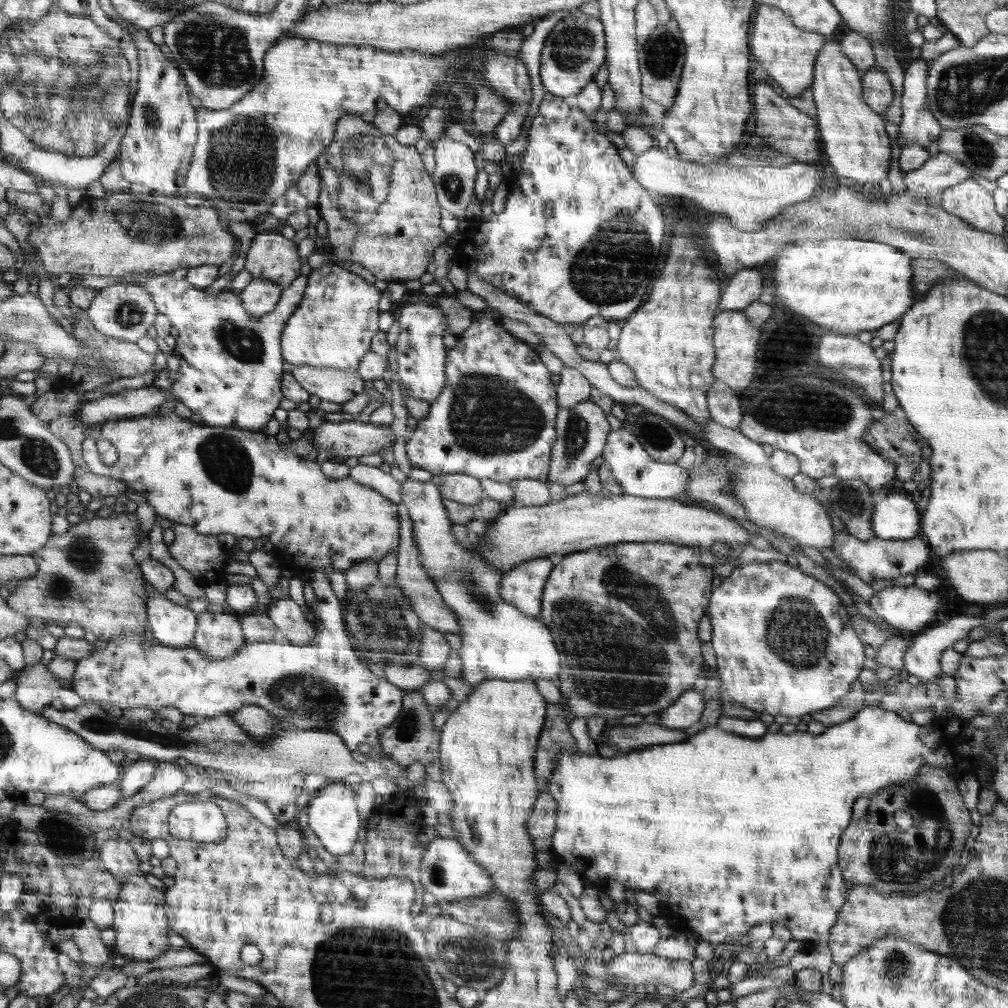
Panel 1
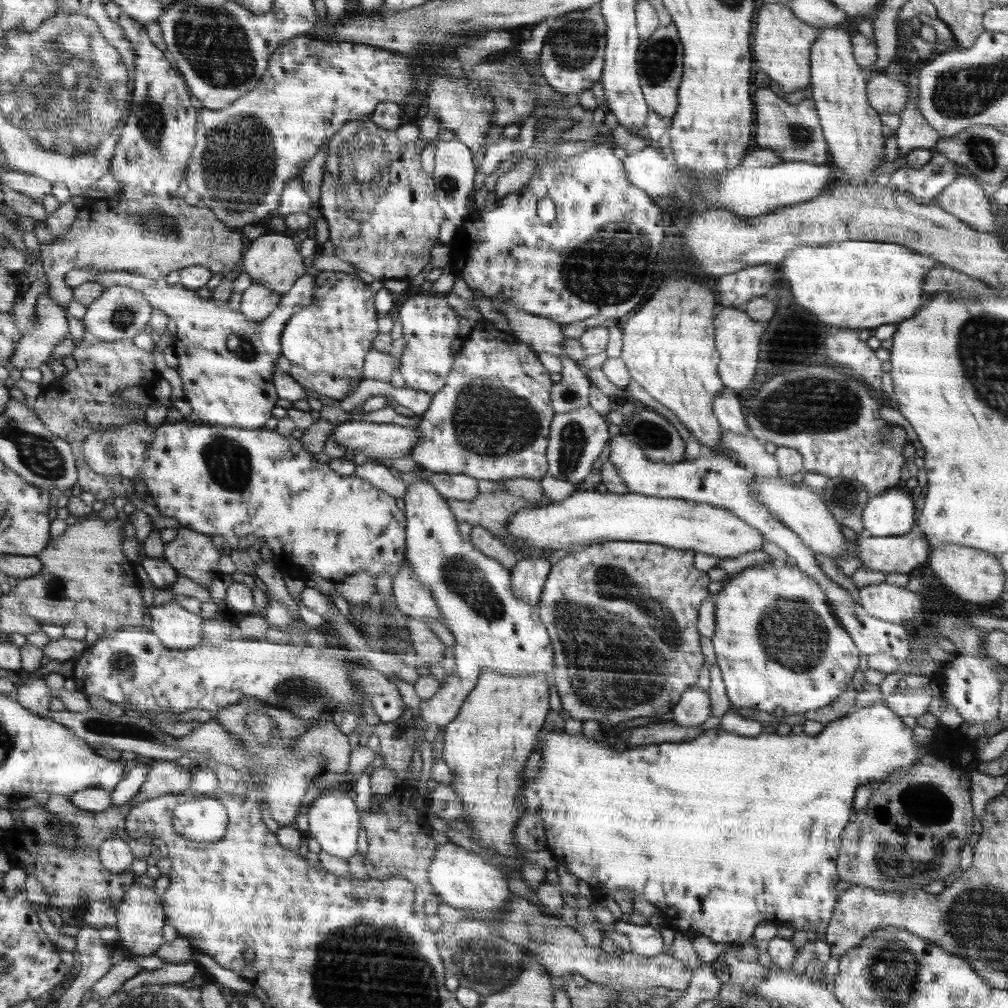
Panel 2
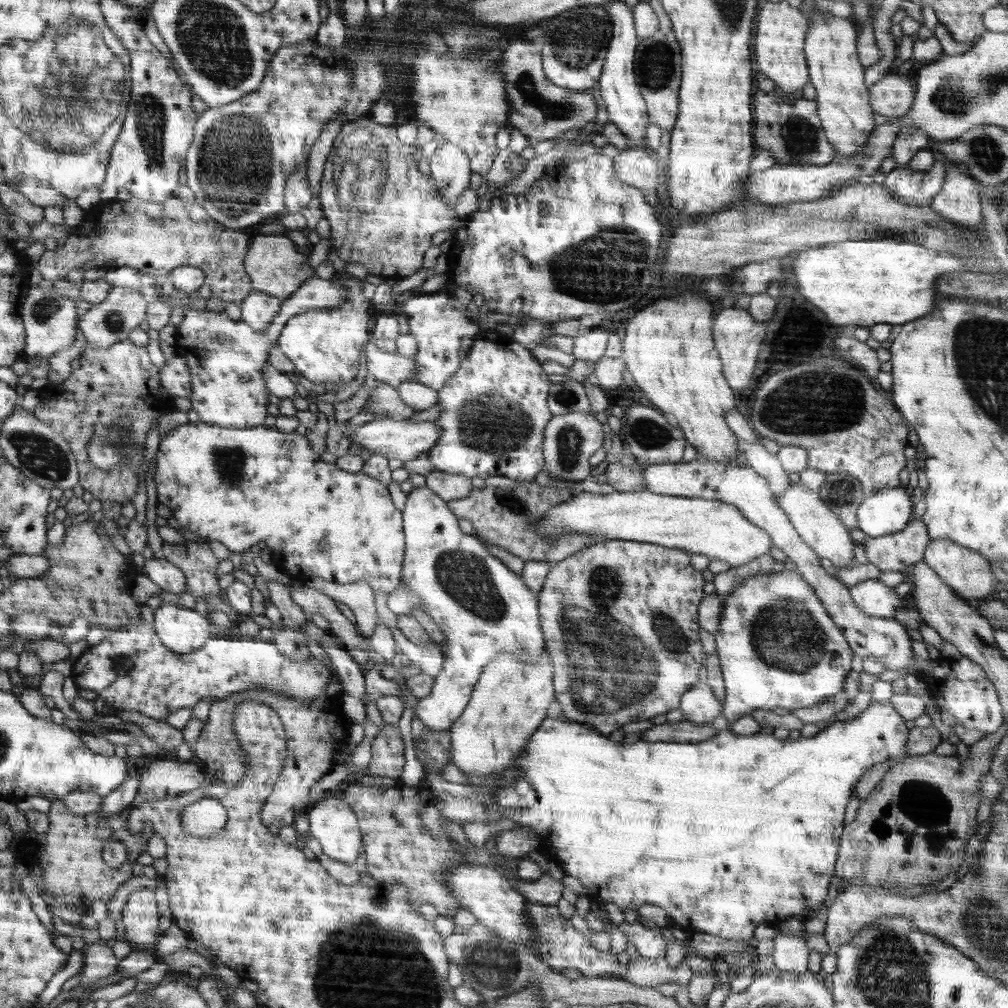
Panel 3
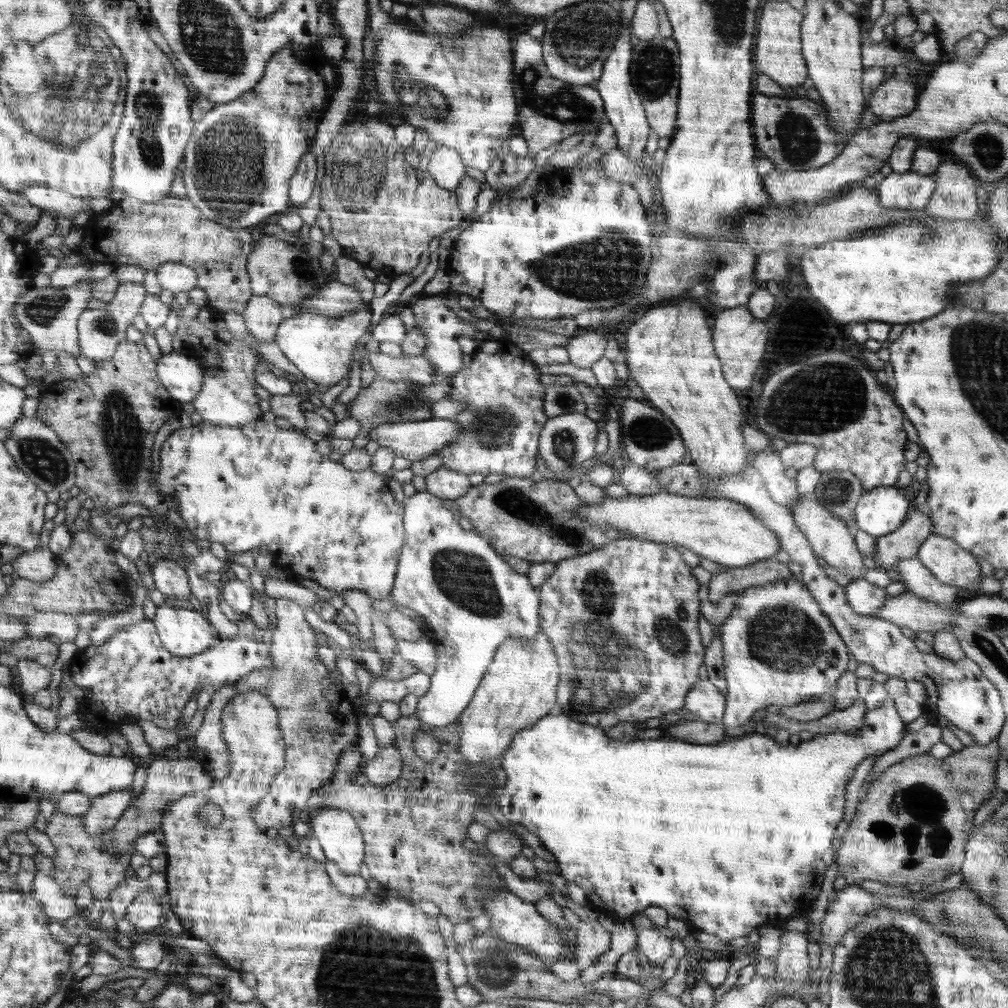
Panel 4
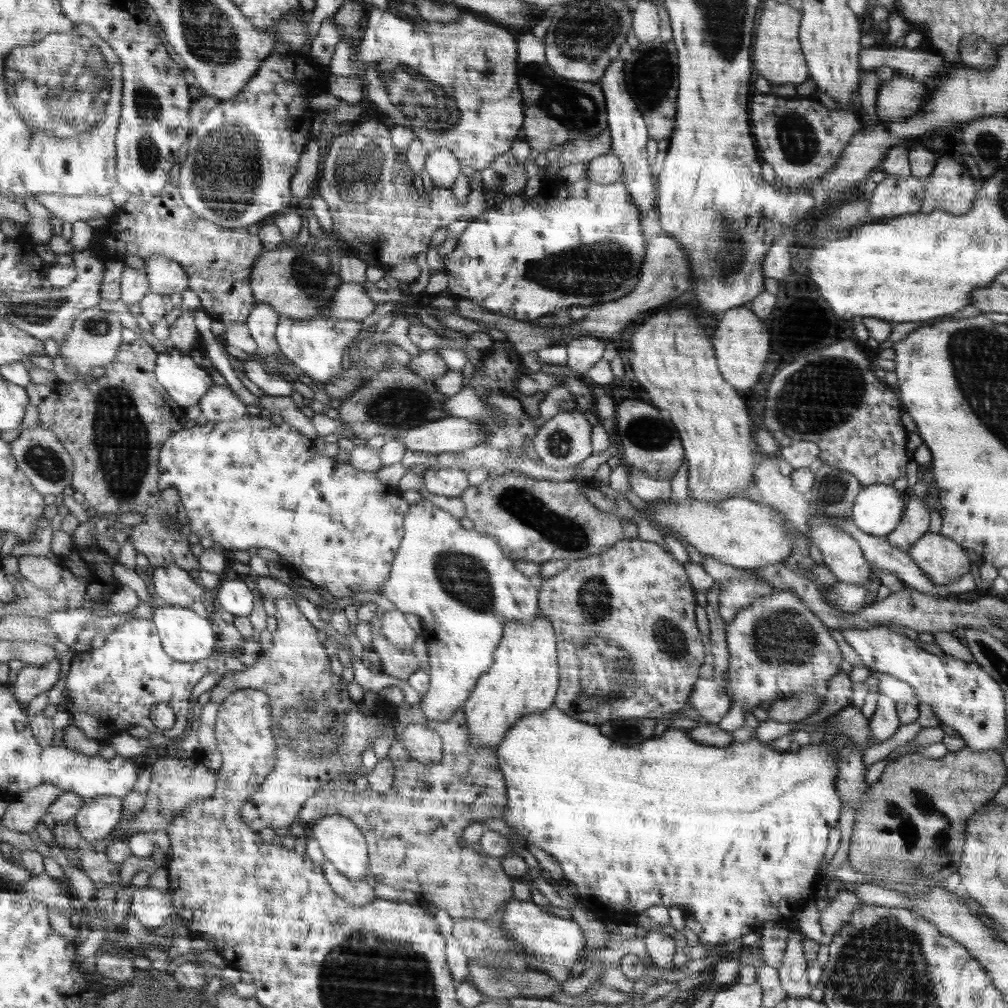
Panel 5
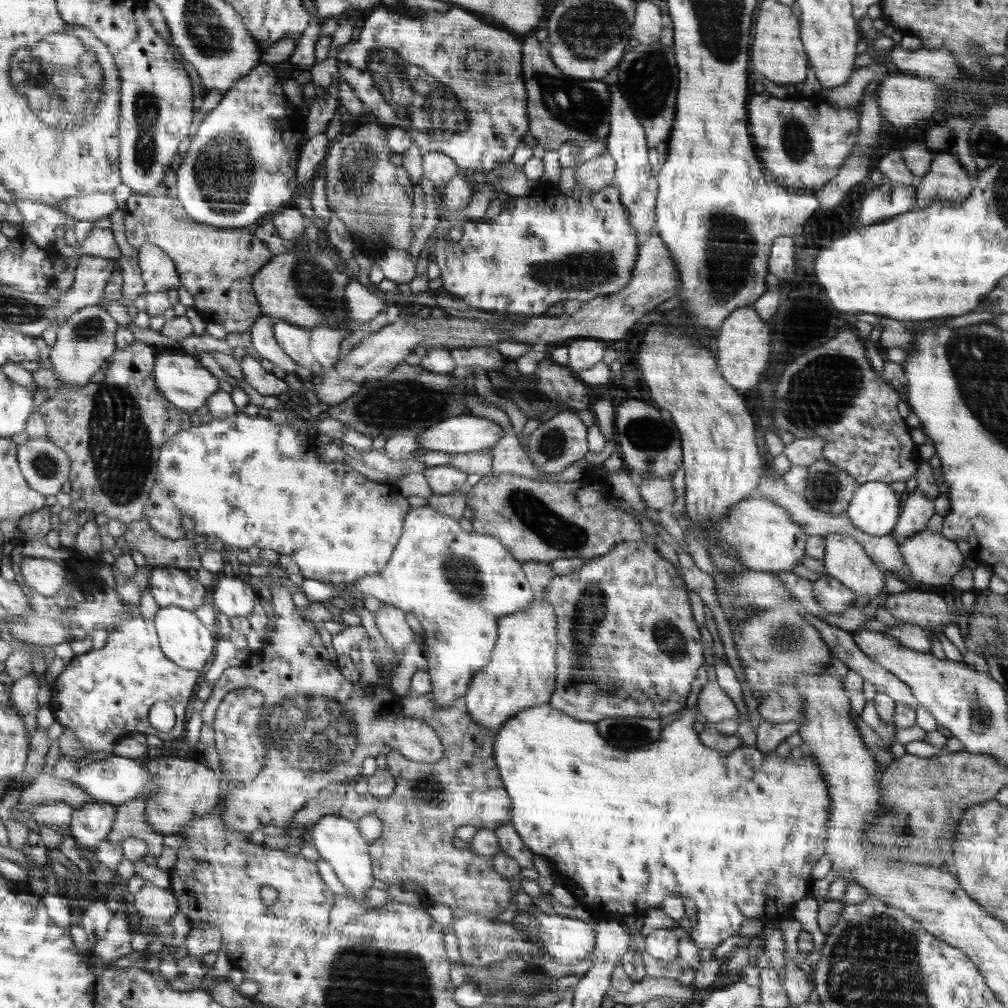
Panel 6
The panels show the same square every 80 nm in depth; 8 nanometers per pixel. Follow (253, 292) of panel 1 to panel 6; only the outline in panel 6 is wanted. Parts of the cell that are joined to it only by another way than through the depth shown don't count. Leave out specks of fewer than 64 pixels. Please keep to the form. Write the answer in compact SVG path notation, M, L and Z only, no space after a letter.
M264 312L259 315L260 318L252 329L250 340L260 358L265 359L267 365L279 366L287 373L301 372L299 364L294 362L280 348L280 345L274 340L274 336L272 336L275 319Z

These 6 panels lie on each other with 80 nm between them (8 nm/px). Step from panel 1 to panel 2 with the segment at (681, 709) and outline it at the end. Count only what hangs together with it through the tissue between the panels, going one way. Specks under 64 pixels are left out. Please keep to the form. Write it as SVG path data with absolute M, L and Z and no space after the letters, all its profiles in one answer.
M700 686L684 692L683 699L672 708L672 722L680 726L698 727L712 716L710 696Z

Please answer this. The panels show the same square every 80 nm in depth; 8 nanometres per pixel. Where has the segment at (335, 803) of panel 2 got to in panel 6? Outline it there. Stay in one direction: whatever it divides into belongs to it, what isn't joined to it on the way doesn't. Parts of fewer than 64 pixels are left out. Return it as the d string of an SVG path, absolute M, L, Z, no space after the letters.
M329 815L319 820L306 831L307 838L316 845L321 857L334 869L344 888L361 904L366 890L372 886L372 862L370 842L360 833L355 821L346 817Z

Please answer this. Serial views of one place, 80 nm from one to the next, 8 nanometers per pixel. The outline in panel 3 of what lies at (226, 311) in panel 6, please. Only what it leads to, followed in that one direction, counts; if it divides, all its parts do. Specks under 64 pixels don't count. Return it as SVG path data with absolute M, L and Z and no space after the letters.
M134 197L125 202L115 198L86 210L84 221L70 230L70 238L65 240L64 246L62 248L57 247L56 250L46 251L36 268L44 280L52 283L53 292L66 296L66 281L63 278L69 271L86 268L110 270L131 267L154 277L156 280L163 281L174 269L180 266L190 266L204 272L204 283L209 284L213 294L220 296L226 305L228 303L241 305L242 300L246 299L252 292L251 277L242 266L242 262L245 262L246 250L250 246L249 235L244 234L244 230L225 228L218 221L214 222L201 204L183 202L179 197L173 197L160 203L135 199Z

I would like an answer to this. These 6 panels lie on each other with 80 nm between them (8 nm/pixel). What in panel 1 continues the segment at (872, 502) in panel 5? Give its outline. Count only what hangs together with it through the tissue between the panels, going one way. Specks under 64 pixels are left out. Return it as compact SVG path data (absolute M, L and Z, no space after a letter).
M884 492L876 501L871 517L875 536L884 540L910 540L921 530L914 502L896 492Z

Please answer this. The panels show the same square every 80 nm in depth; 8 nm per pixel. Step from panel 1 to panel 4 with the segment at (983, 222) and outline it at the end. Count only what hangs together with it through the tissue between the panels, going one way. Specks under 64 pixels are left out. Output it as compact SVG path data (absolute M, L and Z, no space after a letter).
M945 156L934 176L934 193L924 209L928 217L941 217L948 221L974 221L979 212L976 194L978 181L970 169Z

